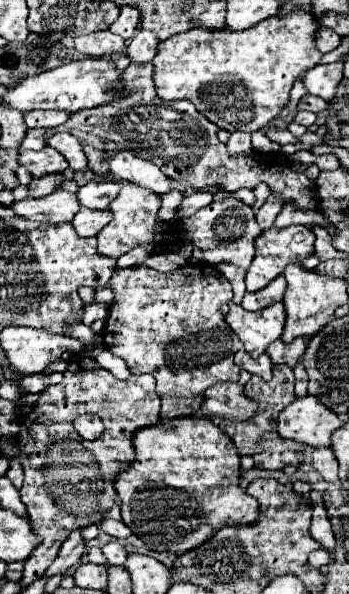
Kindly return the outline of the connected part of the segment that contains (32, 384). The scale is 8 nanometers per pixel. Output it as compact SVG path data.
M55 372L51 375L43 373L26 376L20 380L20 387L29 393L35 394L43 391L48 385L61 383L62 373Z

